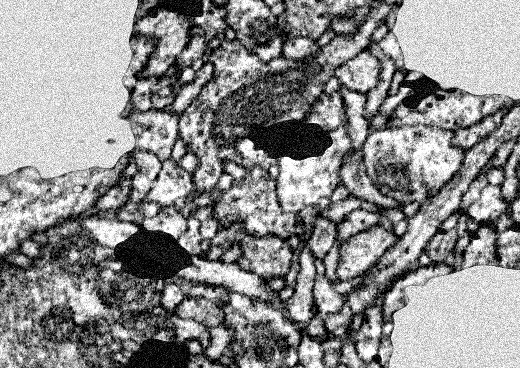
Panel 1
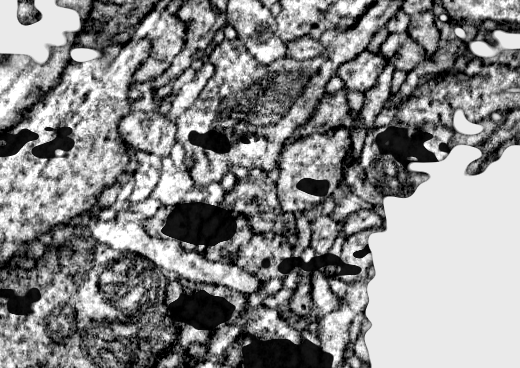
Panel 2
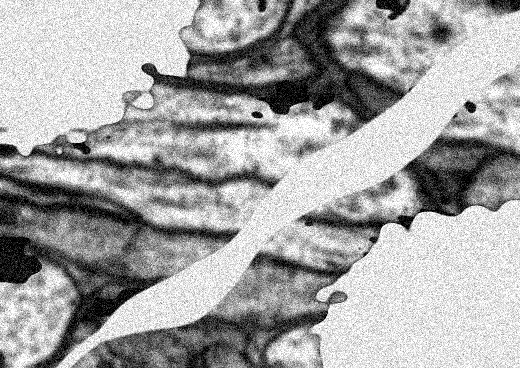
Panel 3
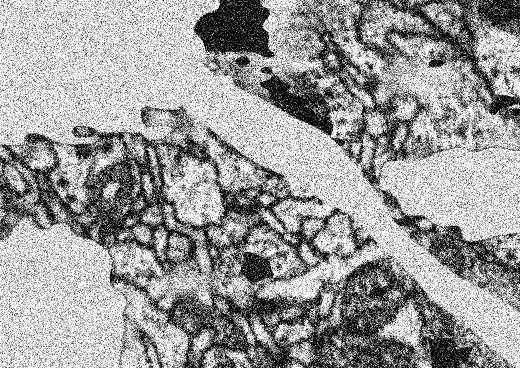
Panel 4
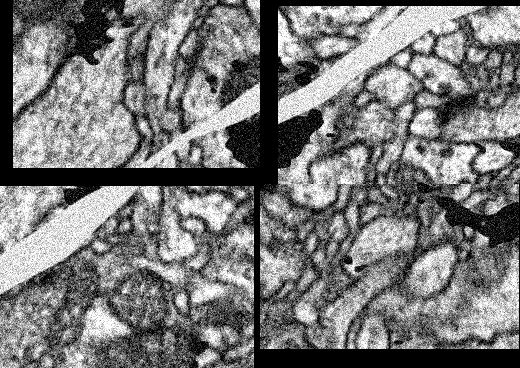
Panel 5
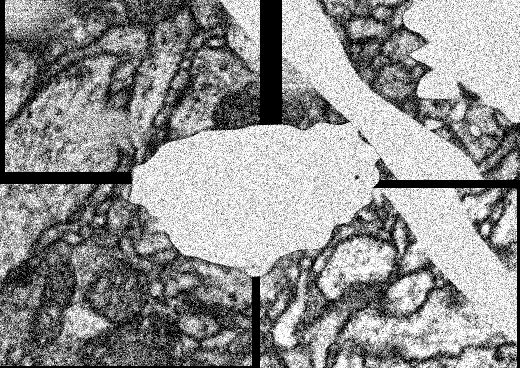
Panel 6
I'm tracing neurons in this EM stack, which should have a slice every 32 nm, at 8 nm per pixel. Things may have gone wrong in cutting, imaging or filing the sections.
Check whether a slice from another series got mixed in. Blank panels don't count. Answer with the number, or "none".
3

